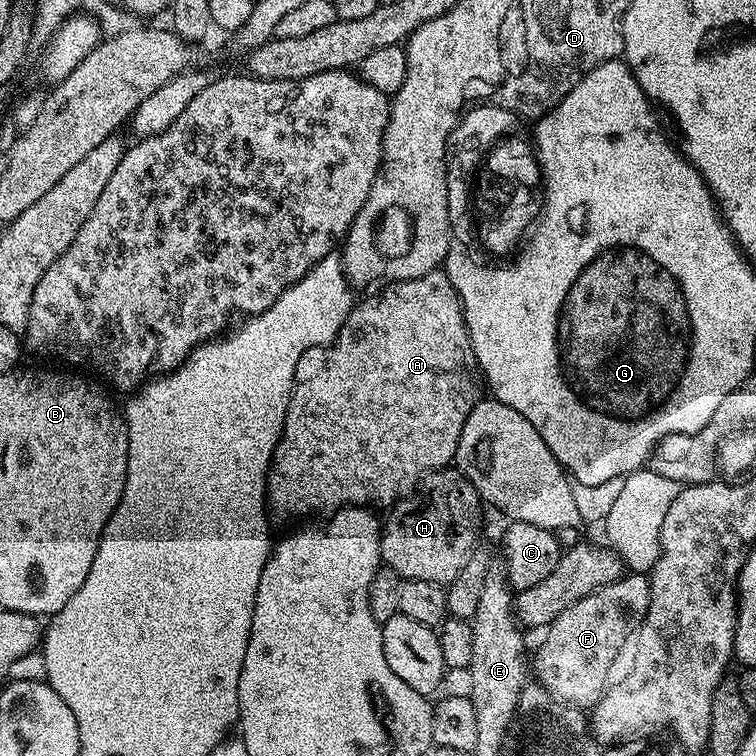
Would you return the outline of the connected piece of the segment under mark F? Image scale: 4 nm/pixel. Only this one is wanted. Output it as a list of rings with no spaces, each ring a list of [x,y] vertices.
[[[628,574],[594,594],[566,606],[543,633],[544,641],[534,656],[535,679],[555,700],[581,710],[591,709],[610,683],[608,671],[624,648],[628,635],[635,633],[648,609],[648,576]]]

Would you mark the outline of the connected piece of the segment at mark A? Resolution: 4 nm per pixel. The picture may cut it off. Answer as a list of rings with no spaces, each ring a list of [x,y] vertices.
[[[437,270],[430,274],[422,274],[422,278],[410,278],[409,280],[398,280],[395,282],[388,282],[379,289],[381,290],[377,296],[368,296],[364,301],[357,303],[353,307],[351,314],[348,316],[348,320],[337,334],[334,343],[327,349],[328,357],[324,360],[324,365],[317,370],[313,376],[308,376],[299,381],[292,389],[292,397],[290,398],[290,406],[286,410],[286,418],[284,419],[284,429],[280,435],[280,441],[278,446],[274,450],[272,455],[272,466],[268,470],[268,495],[266,497],[267,503],[270,505],[273,513],[281,512],[284,516],[312,516],[308,518],[316,518],[319,512],[323,514],[331,514],[337,512],[339,508],[346,508],[349,506],[377,506],[376,504],[385,504],[385,506],[391,506],[398,500],[403,500],[405,496],[409,495],[425,479],[426,474],[431,474],[437,470],[443,470],[455,461],[456,451],[460,445],[460,439],[462,438],[462,426],[466,426],[466,418],[470,418],[470,414],[474,410],[474,406],[480,403],[482,399],[482,393],[480,393],[480,384],[482,388],[482,373],[476,363],[476,355],[474,350],[470,346],[470,338],[468,337],[468,331],[466,330],[466,322],[464,321],[464,311],[460,305],[460,295],[454,290],[454,286],[450,282],[448,273],[443,270]]]

